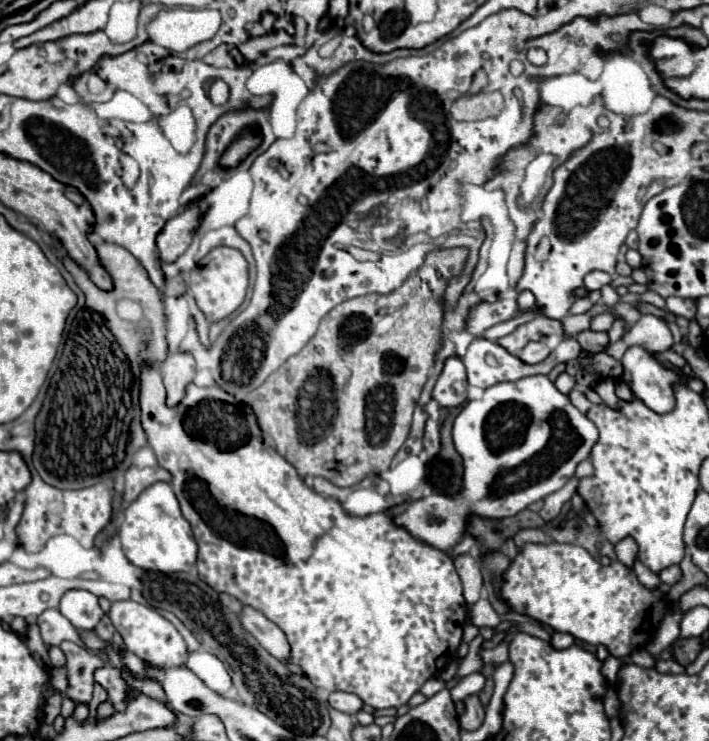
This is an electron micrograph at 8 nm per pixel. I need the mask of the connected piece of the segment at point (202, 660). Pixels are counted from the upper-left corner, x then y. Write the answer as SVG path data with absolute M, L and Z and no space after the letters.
M205 650L191 652L187 658L187 668L195 672L207 688L211 688L221 696L225 696L233 688L229 672L225 670L223 662L215 654L209 654Z

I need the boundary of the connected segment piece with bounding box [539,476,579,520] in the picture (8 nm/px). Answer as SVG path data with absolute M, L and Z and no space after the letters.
M577 476L569 478L569 482L567 482L561 490L557 490L557 492L553 492L553 494L549 494L549 496L545 498L543 510L541 510L539 514L541 514L545 520L553 520L555 516L559 516L563 504L565 504L567 500L571 500L571 496L575 494L577 484L579 484L579 478L577 478Z

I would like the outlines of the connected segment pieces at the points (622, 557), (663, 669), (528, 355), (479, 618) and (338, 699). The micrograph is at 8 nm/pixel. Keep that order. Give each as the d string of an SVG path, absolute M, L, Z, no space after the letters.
M625 538L621 540L617 546L615 546L615 552L617 552L617 560L625 566L625 568L633 568L633 562L635 562L635 556L637 556L637 544L633 538Z
M674 659L669 660L657 660L655 669L660 673L666 674L680 674L685 671L685 668L677 663Z
M537 340L537 342L529 342L529 344L519 352L519 358L521 358L523 362L527 362L527 364L539 364L539 362L543 362L543 360L549 356L549 352L551 352L551 348L549 348L545 342Z
M479 598L473 606L471 606L471 614L468 614L468 623L477 627L486 626L486 622L501 622L497 612L493 610L493 606L489 604L487 598Z
M331 692L329 694L329 704L339 710L339 712L345 712L349 716L355 716L357 712L361 712L363 708L363 702L359 696L355 694L349 694L349 692Z

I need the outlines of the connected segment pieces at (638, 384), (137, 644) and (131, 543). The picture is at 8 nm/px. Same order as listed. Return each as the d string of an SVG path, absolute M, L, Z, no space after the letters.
M631 346L625 352L623 368L623 380L639 400L643 400L657 414L673 410L673 384L679 382L679 376L673 370L663 368L661 362L641 346Z
M121 600L121 602L111 602L111 610L107 612L107 616L111 618L115 630L121 634L127 650L137 654L139 658L153 662L157 666L163 666L163 668L179 666L185 662L189 654L185 640L181 638L177 628L167 618L163 618L157 610L143 606L139 602L133 602L133 600Z
M155 482L137 496L137 500L125 512L119 538L127 560L143 570L157 570L165 574L187 572L197 560L197 544L191 526L183 518L169 482Z

